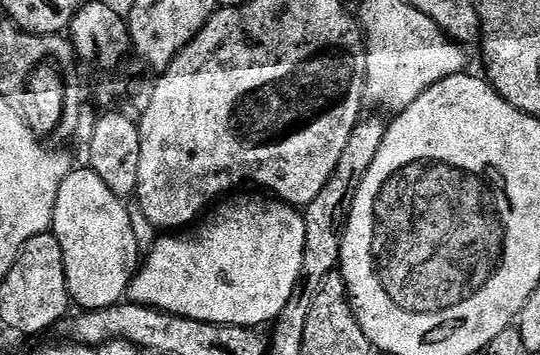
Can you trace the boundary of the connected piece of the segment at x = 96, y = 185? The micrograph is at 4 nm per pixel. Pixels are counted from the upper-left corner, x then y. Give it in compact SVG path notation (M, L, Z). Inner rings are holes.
M89 168L71 169L70 175L64 180L64 184L60 186L60 192L56 196L56 204L54 205L54 225L52 233L56 236L56 240L60 240L60 252L64 252L64 276L68 280L68 292L70 293L71 303L75 307L81 308L83 311L99 310L100 308L108 308L116 306L119 302L127 297L130 289L130 282L134 278L136 271L140 266L140 254L138 258L138 238L134 235L134 222L130 219L130 210L125 201L116 196L116 192L112 192L112 188L108 188L108 184L104 184L104 180L100 180L100 176L96 176L96 172Z

